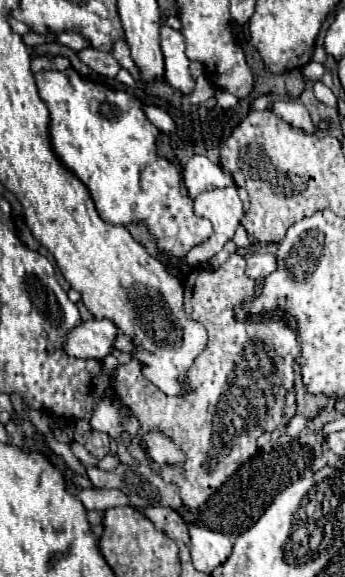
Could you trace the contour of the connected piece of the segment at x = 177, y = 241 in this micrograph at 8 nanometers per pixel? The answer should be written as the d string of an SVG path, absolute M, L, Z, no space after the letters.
M66 68L62 72L48 70L34 76L40 98L48 104L50 110L50 136L52 146L62 160L92 192L96 210L100 218L108 224L130 224L130 222L144 222L150 236L156 240L158 248L170 256L184 258L190 248L202 244L212 234L212 224L206 218L198 218L194 214L194 200L182 194L182 176L178 168L160 158L156 152L156 136L158 128L146 118L142 102L124 90L114 90L92 80L82 78L74 68Z

